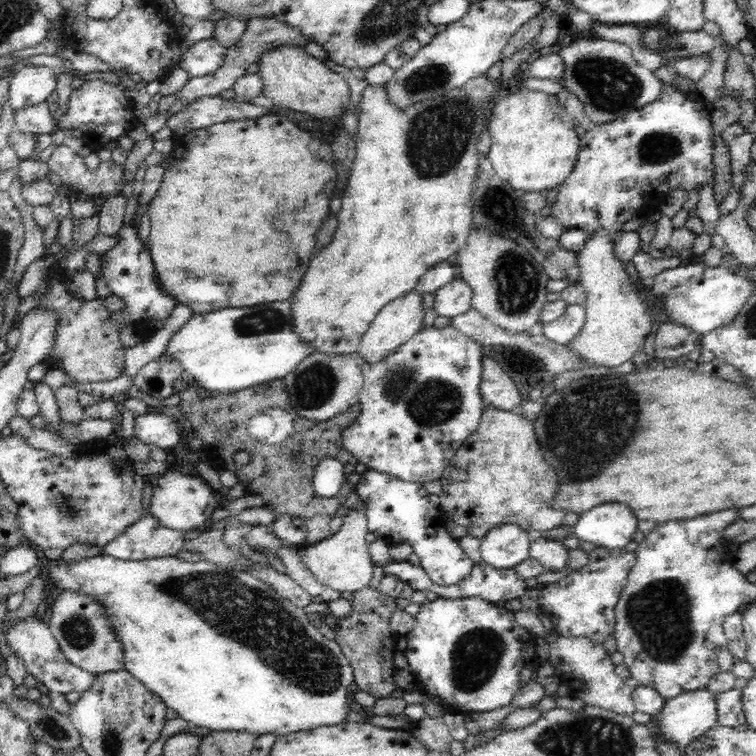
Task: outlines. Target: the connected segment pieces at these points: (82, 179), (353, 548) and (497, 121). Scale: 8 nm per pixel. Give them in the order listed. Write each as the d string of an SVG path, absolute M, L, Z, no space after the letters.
M59 137L55 139L58 147L53 150L47 160L49 170L60 176L63 184L75 190L92 196L106 196L120 193L123 182L123 164L116 164L112 159L100 161L98 167L90 174L84 157L72 148L61 144Z
M361 500L359 506L355 510L350 510L343 518L343 524L336 534L306 548L304 556L301 557L301 566L305 572L313 576L313 580L340 593L355 593L370 584L375 564L370 557L369 545L366 542L368 534L366 511L367 502Z
M508 89L495 100L490 111L488 132L492 144L487 157L502 180L524 192L546 192L564 182L576 164L580 138L557 95Z

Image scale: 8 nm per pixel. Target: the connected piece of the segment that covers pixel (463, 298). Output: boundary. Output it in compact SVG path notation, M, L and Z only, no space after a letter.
M455 279L435 291L433 309L437 316L454 318L471 308L473 290L467 282Z

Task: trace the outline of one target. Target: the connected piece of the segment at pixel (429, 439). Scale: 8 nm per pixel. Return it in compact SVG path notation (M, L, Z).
M447 326L445 328L422 328L410 340L401 344L400 348L394 349L393 352L388 353L381 360L364 361L362 364L364 382L359 392L361 413L352 424L344 428L344 436L342 436L344 448L350 452L350 455L354 455L362 464L365 464L368 469L388 473L403 482L426 484L430 481L440 480L443 473L450 467L451 458L455 455L455 452L463 446L464 442L478 428L483 410L486 407L483 403L482 392L479 389L482 380L483 358L482 345L479 342L472 340L472 337L466 336L459 329Z

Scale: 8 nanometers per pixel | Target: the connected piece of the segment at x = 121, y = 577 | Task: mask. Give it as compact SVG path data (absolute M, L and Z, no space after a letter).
M106 554L92 558L83 558L79 561L66 561L64 559L49 560L45 576L48 576L49 584L56 590L66 592L69 589L80 589L84 593L94 595L99 602L103 602L108 608L112 625L122 639L124 651L124 669L149 691L158 695L164 701L167 708L173 708L178 716L186 722L192 722L193 726L204 727L210 731L246 731L248 734L268 734L274 732L280 738L284 735L296 734L300 731L311 731L318 727L334 727L343 723L346 714L350 712L346 690L352 684L353 668L348 658L344 656L340 645L329 640L320 633L316 622L310 624L311 616L306 616L303 608L290 603L280 596L267 582L252 576L246 571L236 569L224 569L220 565L206 560L199 562L187 562L184 559L169 556L149 558L146 560L120 560Z

